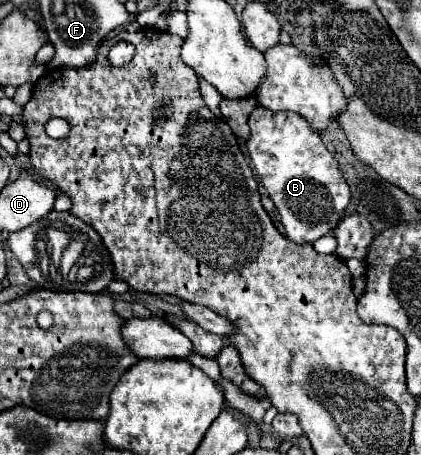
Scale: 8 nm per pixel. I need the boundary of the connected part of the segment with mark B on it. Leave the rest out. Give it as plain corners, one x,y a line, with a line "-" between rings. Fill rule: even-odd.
257,107
249,117
251,139
247,149
261,177
263,187
273,199
287,237
293,243
313,243
323,235
329,235
343,219
343,211
351,199
347,181
343,179
339,165
327,151
319,135
313,135
311,125
295,113
273,113
265,107

